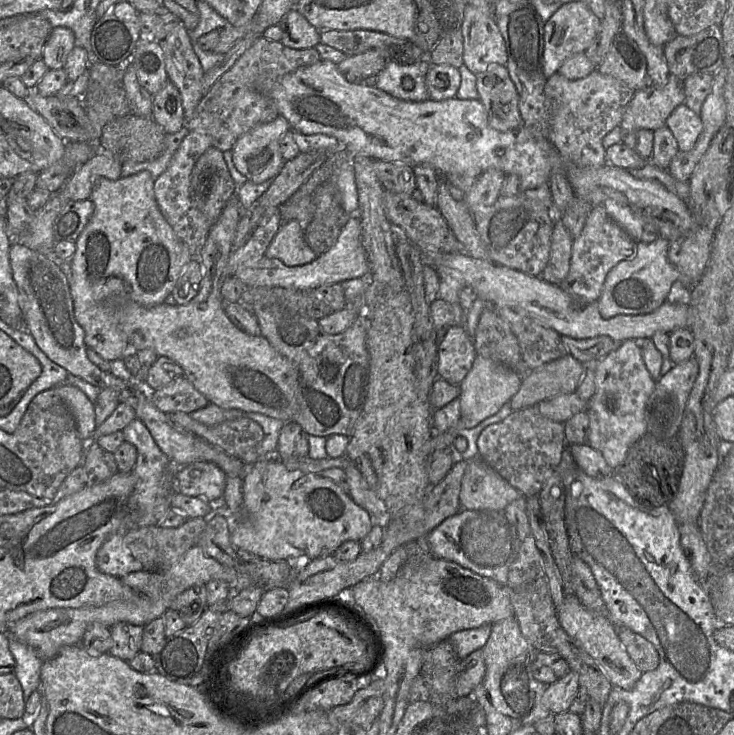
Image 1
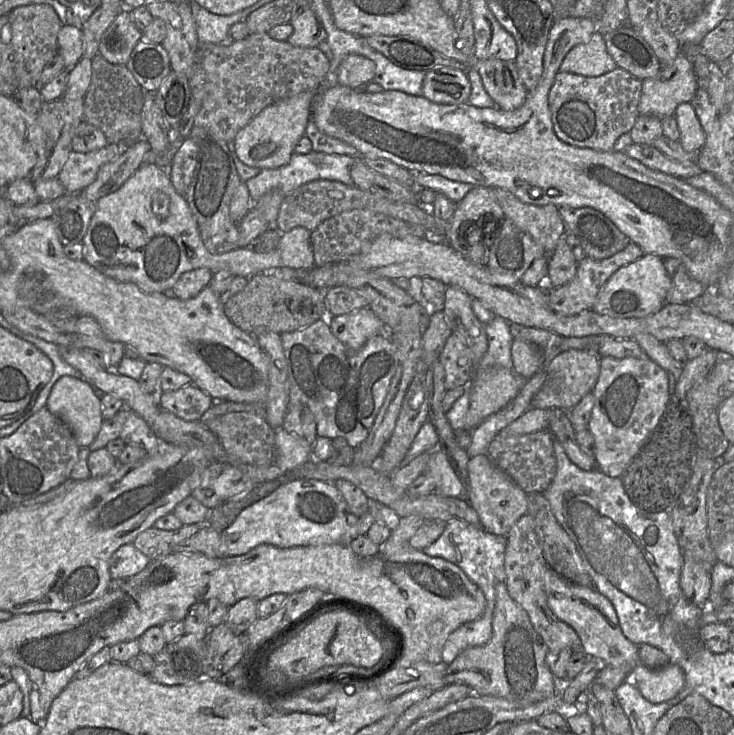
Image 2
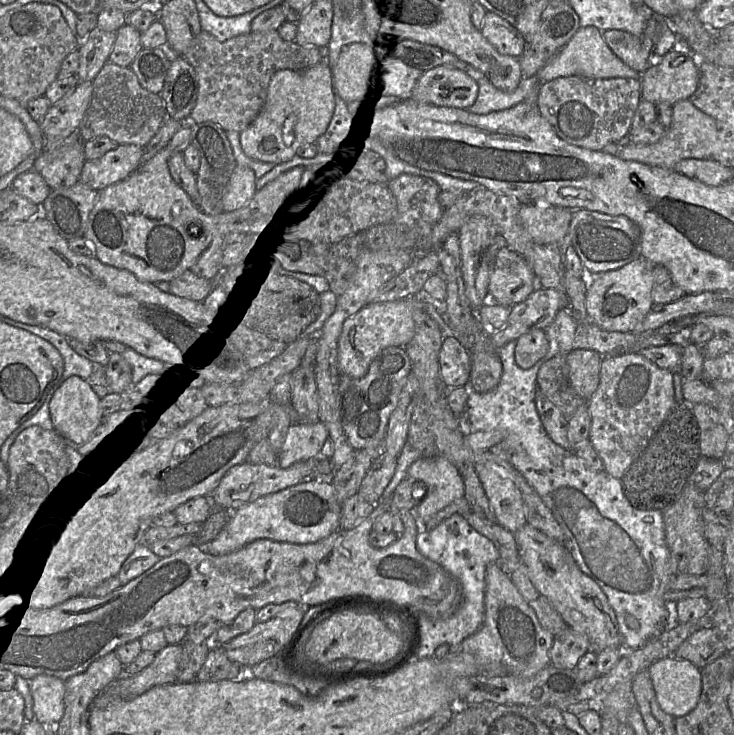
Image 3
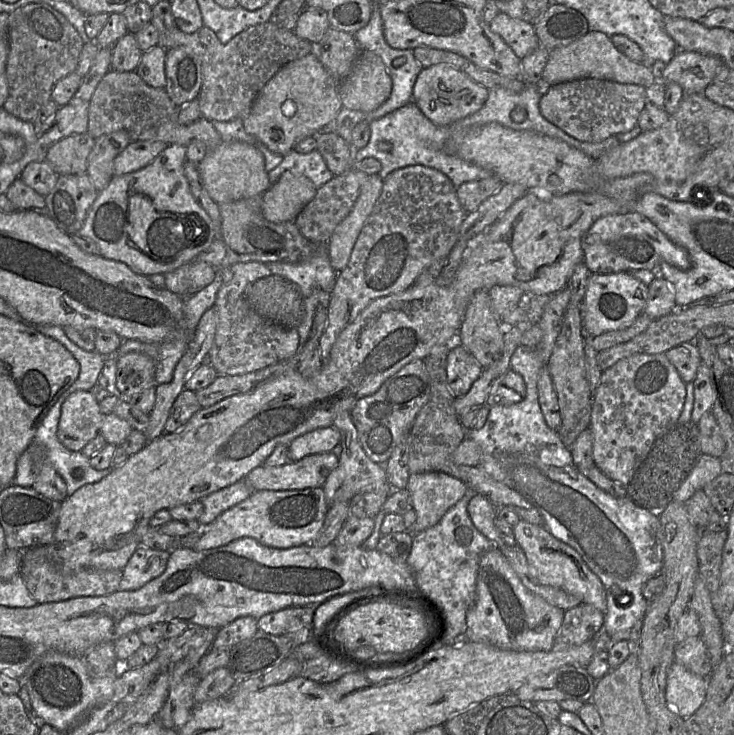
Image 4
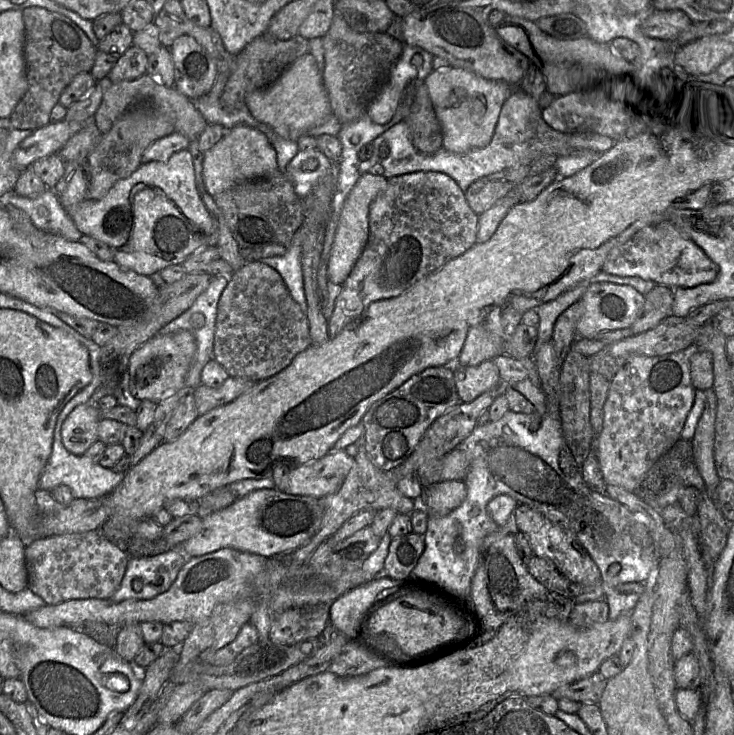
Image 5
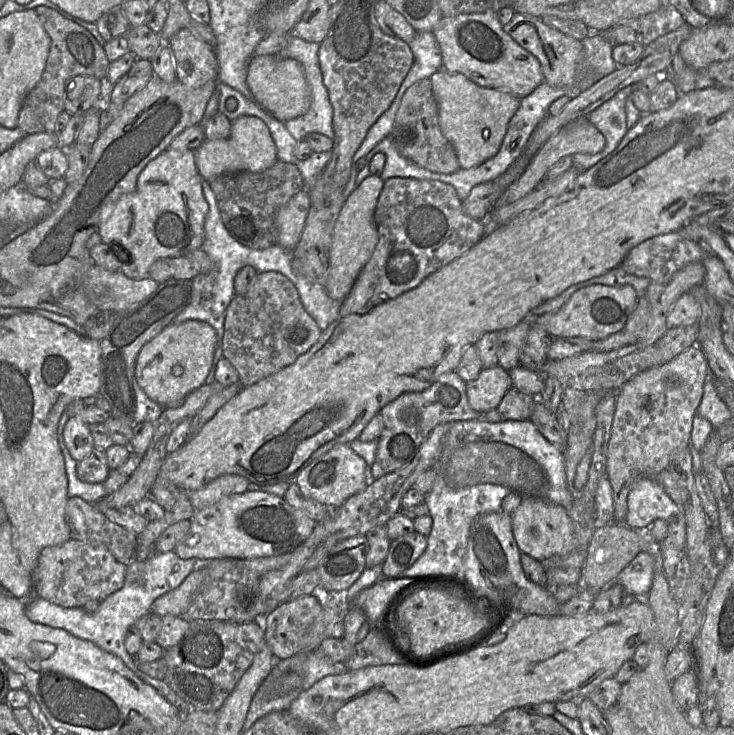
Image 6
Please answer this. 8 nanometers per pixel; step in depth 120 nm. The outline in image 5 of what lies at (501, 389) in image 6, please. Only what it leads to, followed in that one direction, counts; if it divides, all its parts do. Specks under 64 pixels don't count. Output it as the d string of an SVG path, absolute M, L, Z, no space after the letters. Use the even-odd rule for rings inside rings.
M491 359L477 366L455 367L454 381L461 401L466 403L501 384L499 370Z

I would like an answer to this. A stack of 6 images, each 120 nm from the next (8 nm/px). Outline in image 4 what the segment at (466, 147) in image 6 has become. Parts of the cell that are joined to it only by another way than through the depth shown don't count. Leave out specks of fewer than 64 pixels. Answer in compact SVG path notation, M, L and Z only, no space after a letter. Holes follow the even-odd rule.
M449 64L423 68L412 91L412 101L434 124L449 127L475 114L485 104L489 89L473 81L466 73Z

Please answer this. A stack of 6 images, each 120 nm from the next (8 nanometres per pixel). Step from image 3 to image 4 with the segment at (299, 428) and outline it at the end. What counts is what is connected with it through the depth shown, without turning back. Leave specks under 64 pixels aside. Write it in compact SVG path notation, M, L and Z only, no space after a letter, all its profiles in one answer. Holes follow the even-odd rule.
M334 427L318 428L295 438L287 447L289 461L324 452L330 452L340 443L341 434Z

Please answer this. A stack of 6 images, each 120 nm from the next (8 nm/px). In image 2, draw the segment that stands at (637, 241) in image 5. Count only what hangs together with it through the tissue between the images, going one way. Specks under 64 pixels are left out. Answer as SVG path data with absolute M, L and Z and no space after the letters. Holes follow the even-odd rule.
M561 206L558 209L565 230L578 237L585 256L595 260L609 258L631 242L609 218L596 209L585 206Z

